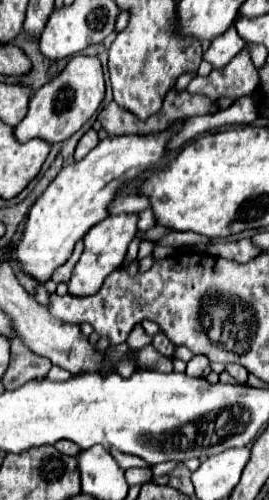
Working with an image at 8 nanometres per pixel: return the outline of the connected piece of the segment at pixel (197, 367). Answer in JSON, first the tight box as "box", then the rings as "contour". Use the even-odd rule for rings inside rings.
{"box":[187,356,209,376],"contour":[[[193,356],[193,360],[187,364],[187,376],[203,376],[203,370],[209,366],[209,360],[205,356]]]}

